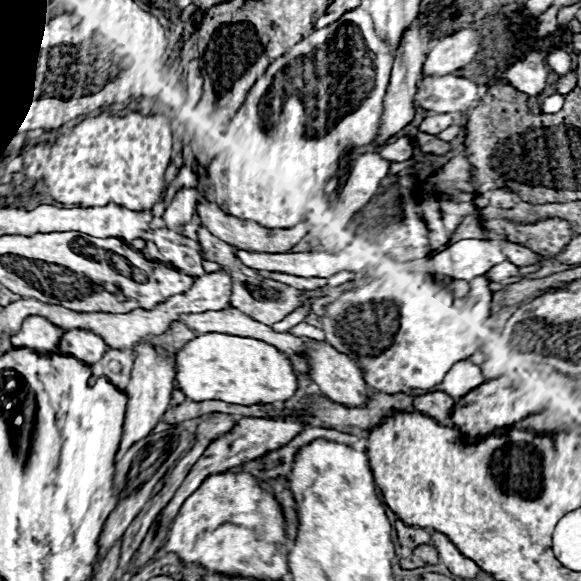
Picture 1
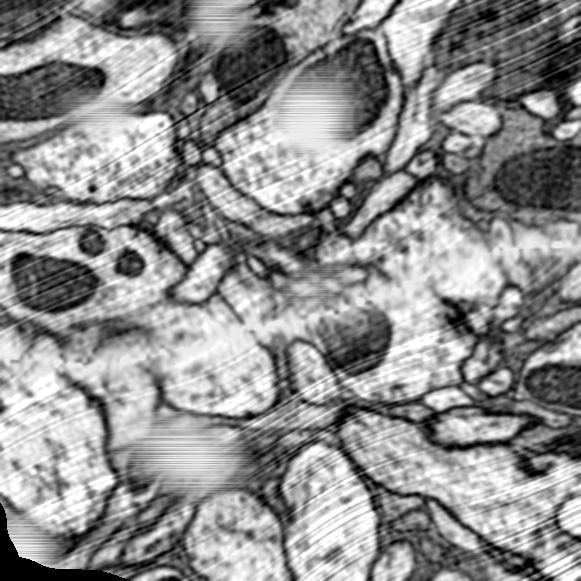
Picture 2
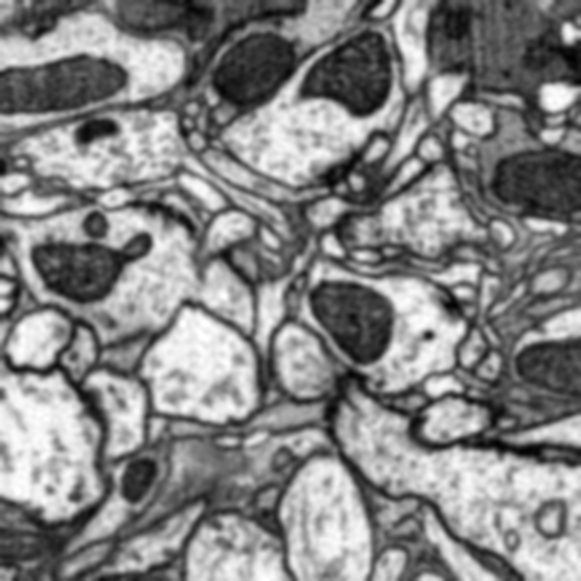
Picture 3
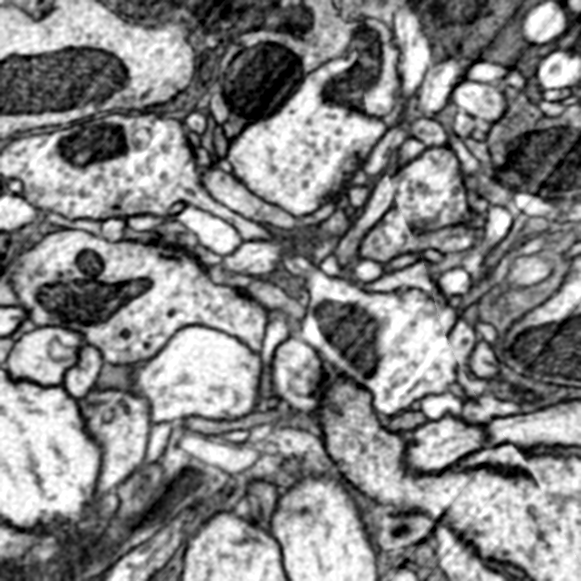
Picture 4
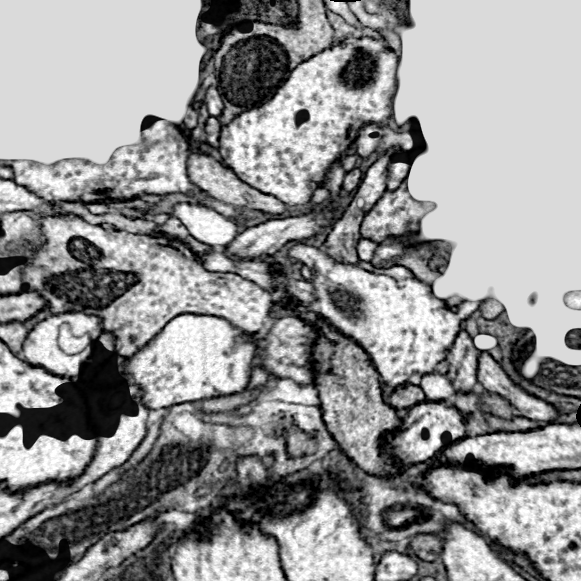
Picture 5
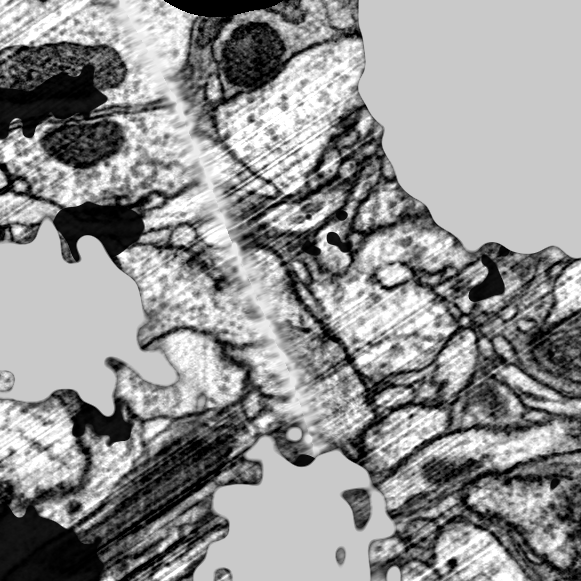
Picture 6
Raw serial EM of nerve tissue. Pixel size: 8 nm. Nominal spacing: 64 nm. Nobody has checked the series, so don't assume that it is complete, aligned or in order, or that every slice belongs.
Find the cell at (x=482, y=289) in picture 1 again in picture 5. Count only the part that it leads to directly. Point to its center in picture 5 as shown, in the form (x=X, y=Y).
(x=463, y=361)

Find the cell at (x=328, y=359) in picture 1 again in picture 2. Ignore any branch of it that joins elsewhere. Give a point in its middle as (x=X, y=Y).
(x=310, y=375)

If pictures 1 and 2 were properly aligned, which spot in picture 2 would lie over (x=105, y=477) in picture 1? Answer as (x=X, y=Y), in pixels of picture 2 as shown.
(x=103, y=454)

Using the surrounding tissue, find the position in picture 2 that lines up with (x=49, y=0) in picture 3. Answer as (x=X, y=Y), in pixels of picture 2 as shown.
(x=19, y=6)

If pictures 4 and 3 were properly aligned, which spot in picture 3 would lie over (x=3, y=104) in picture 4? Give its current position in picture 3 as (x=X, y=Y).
(x=7, y=103)

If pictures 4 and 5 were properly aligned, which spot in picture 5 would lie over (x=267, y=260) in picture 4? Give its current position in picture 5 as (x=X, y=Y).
(x=262, y=247)

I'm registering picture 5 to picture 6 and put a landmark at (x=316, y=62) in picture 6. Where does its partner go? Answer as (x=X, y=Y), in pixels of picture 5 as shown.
(x=316, y=74)

